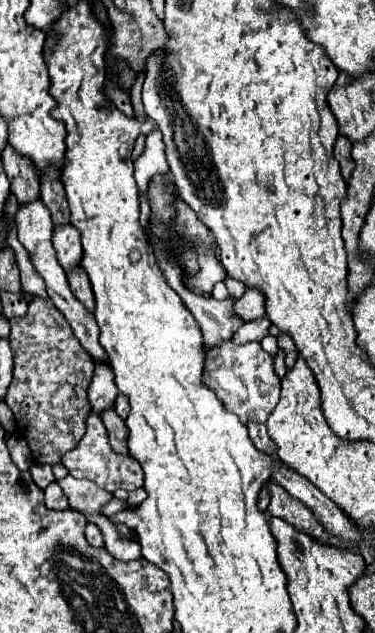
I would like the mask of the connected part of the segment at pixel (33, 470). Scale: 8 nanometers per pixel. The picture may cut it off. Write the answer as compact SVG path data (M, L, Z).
M32 464L32 466L30 466L30 474L32 474L34 482L36 482L40 488L46 488L46 486L54 480L54 474L52 474L52 468L50 468L50 466Z

